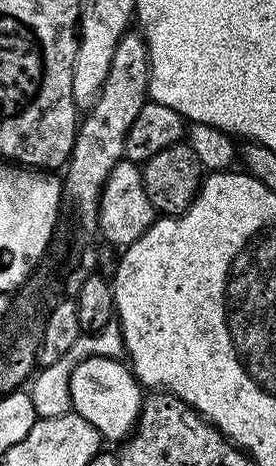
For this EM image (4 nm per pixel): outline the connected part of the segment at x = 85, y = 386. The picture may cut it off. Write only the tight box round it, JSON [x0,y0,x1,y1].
[65,356,145,444]

